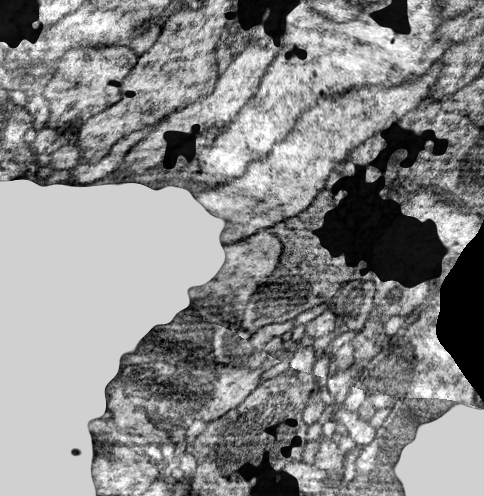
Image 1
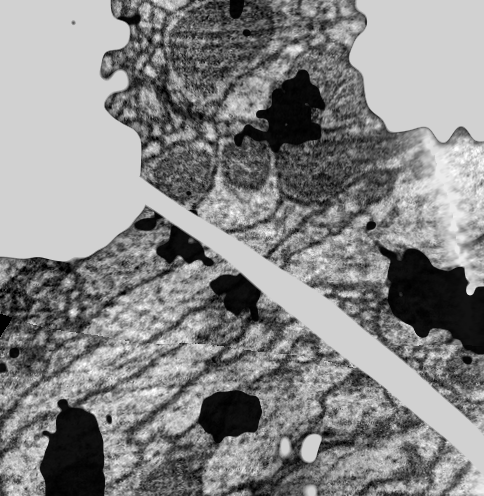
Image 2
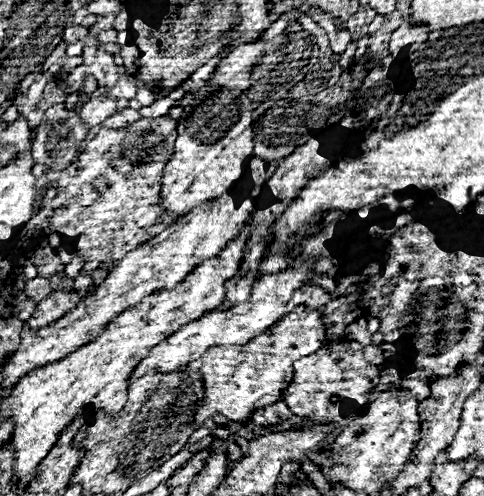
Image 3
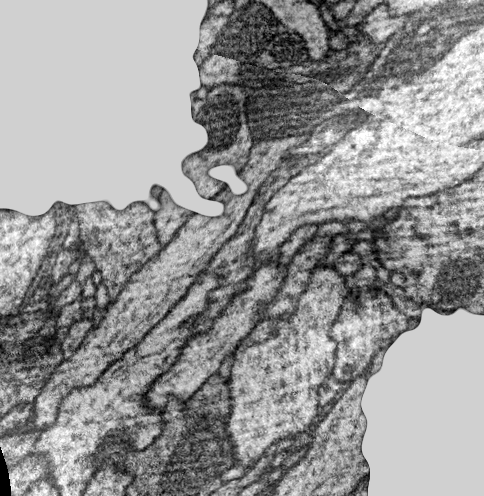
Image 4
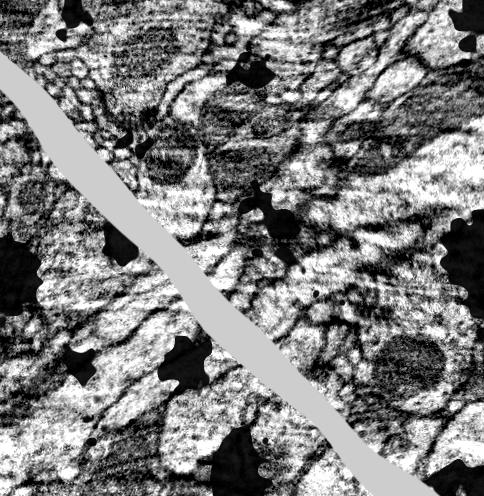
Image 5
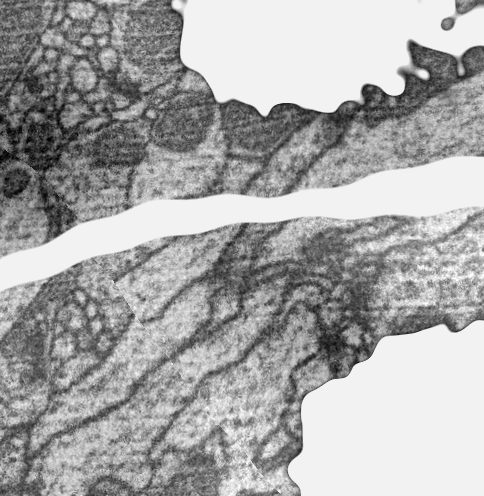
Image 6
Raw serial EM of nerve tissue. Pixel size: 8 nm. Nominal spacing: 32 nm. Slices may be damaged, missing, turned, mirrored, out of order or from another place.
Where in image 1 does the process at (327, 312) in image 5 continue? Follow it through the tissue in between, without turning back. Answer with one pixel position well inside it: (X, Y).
(83, 174)

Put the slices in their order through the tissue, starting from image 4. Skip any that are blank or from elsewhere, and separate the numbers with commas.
4, 2, 1, 6, 3, 5

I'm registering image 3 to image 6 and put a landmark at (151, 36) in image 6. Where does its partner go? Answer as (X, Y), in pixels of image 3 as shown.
(173, 29)

